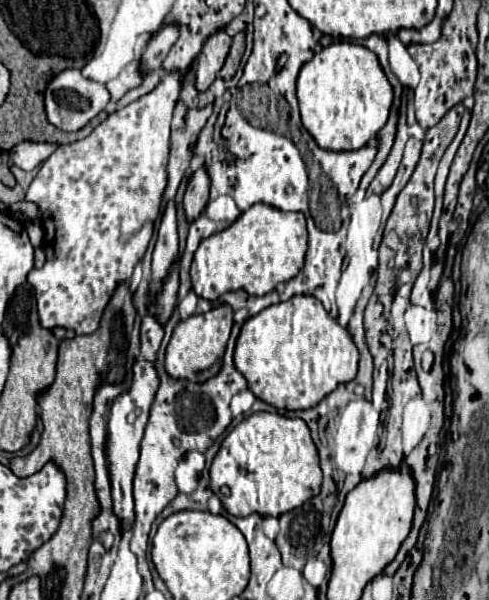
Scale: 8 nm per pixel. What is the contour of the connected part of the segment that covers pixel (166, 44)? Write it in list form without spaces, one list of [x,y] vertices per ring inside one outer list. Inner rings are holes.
[[[171,22],[165,24],[157,34],[153,34],[153,38],[147,44],[147,50],[143,54],[143,72],[151,72],[153,68],[157,68],[165,56],[169,54],[171,46],[177,42],[179,38],[179,24]]]

